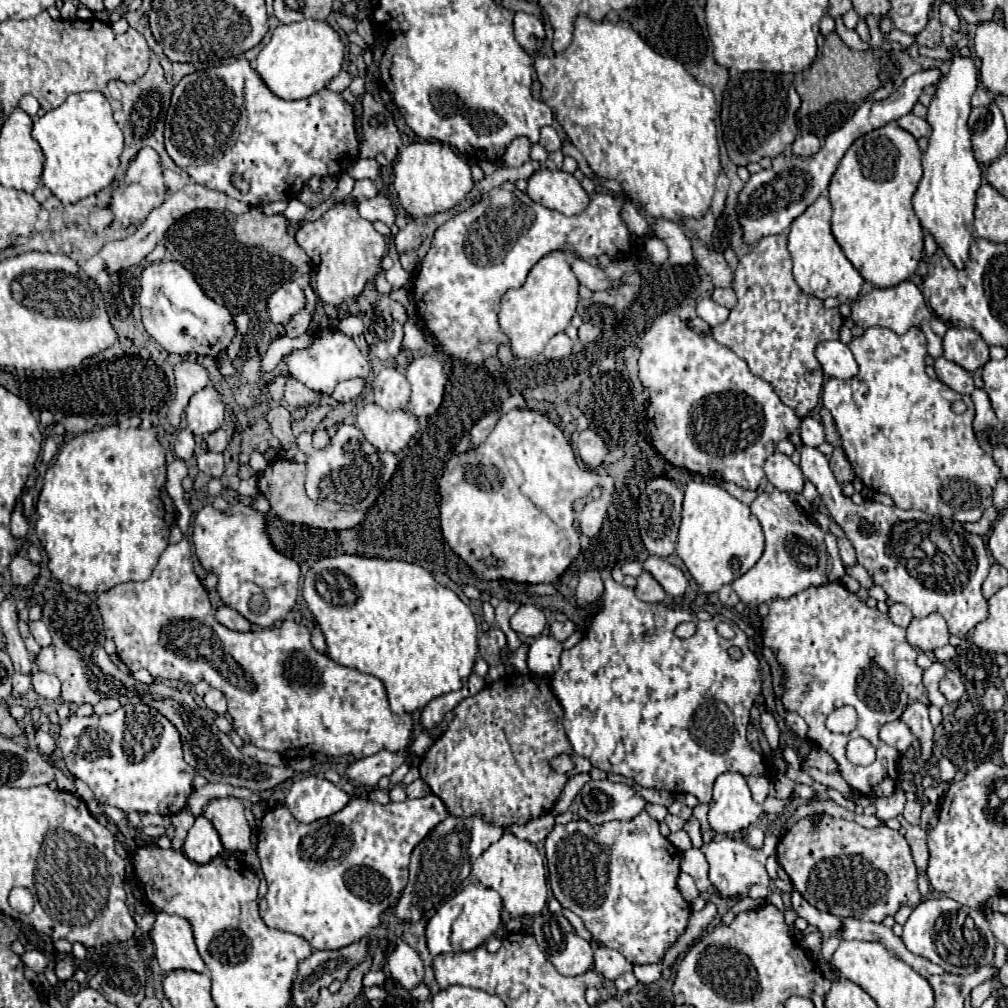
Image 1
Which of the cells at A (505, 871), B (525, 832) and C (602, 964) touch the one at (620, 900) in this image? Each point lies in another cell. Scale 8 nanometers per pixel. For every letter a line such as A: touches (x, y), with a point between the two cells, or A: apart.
A: touches (546, 872)
B: touches (548, 834)
C: touches (616, 950)

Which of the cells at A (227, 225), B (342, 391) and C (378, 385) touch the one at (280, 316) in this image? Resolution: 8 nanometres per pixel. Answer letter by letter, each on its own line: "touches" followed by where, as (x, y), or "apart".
A: touches (276, 290)
B: apart
C: apart

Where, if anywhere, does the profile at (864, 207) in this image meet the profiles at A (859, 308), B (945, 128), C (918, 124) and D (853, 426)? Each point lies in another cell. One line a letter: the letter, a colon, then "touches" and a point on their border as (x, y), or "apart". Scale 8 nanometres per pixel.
A: touches (887, 287)
B: touches (914, 193)
C: touches (906, 130)
D: apart

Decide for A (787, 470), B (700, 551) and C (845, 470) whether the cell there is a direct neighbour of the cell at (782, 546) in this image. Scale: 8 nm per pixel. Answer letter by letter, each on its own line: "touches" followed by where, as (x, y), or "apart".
A: touches (781, 490)
B: touches (763, 544)
C: apart

